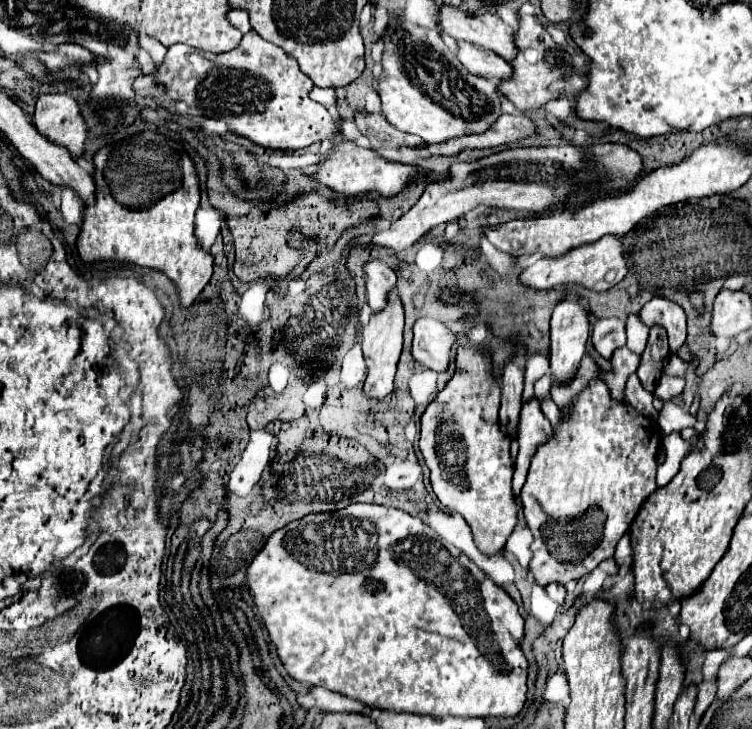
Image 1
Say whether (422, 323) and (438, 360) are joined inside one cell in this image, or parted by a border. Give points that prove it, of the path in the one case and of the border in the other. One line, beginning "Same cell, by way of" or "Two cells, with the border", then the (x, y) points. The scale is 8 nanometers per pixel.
Same cell, by way of (428, 342)

